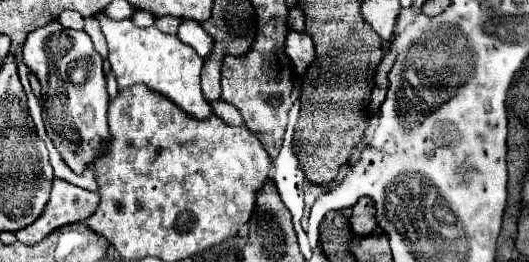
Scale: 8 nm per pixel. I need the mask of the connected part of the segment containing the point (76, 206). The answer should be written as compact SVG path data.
M54 178L52 194L50 194L50 200L48 200L42 216L34 224L18 230L16 238L22 244L36 244L60 226L84 222L90 214L94 214L96 206L98 206L96 192L78 188L60 178Z

